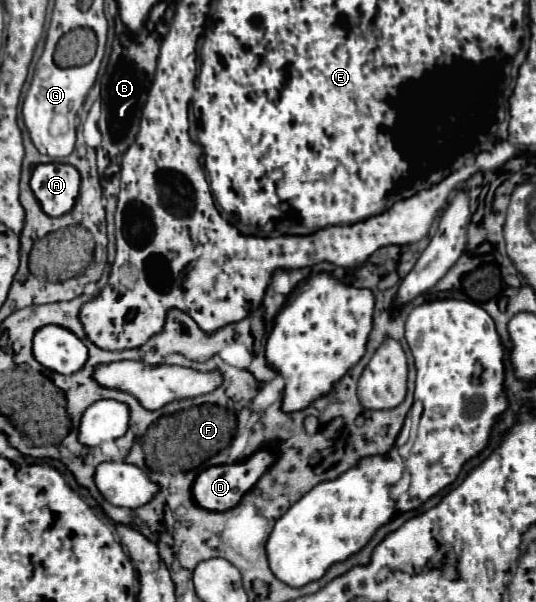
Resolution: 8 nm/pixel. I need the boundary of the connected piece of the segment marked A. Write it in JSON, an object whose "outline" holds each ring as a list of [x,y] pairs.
{"outline":[[[67,163],[37,165],[31,177],[31,189],[43,211],[51,217],[61,217],[73,209],[73,201],[79,195],[79,183],[79,171]]]}

